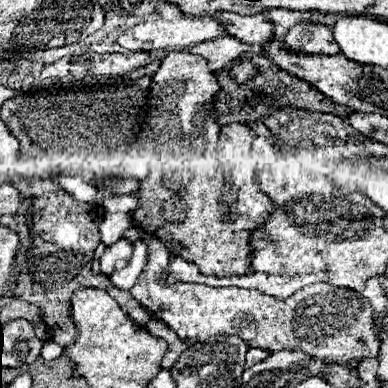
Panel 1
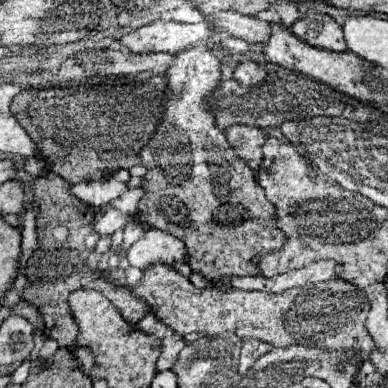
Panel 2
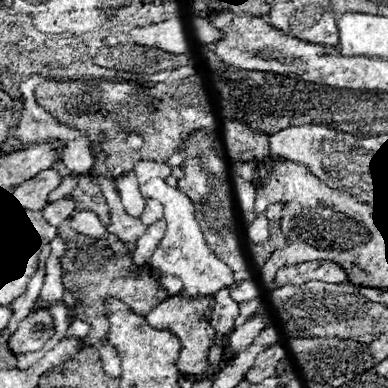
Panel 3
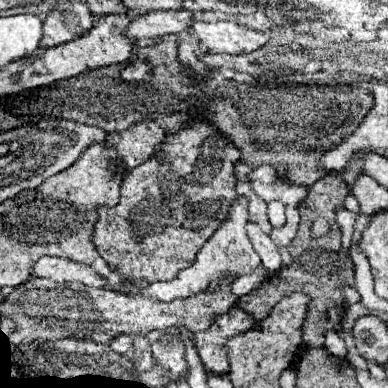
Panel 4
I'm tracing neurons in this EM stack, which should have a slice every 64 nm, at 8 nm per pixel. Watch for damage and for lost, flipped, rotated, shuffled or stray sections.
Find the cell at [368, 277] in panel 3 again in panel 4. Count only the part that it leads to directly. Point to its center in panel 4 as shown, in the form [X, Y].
[57, 220]

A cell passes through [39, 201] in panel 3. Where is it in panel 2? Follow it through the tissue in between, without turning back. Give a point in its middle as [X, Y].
[9, 199]

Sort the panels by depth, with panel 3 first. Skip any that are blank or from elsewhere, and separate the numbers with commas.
3, 4, 2, 1

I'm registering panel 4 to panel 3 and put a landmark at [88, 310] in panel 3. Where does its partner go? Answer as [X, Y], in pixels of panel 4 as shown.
[313, 313]

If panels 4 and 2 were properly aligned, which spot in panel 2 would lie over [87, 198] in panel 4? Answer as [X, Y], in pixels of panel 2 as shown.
[300, 198]

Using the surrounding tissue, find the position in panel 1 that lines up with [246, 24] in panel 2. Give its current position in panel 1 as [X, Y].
[239, 23]

